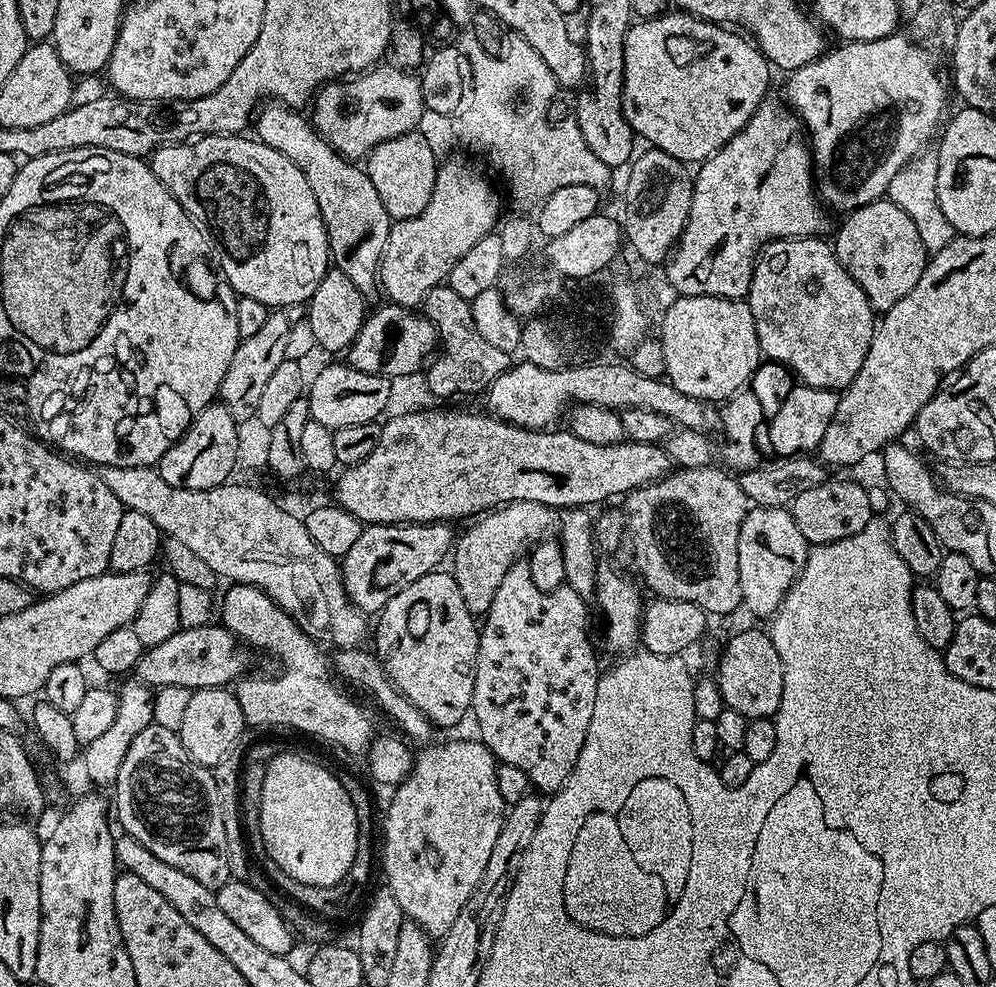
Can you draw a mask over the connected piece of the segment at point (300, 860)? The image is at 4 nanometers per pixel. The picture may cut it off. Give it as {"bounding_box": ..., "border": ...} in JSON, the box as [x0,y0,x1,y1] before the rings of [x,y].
{"bounding_box":[260,752,358,886],"border":[[[284,752],[267,761],[260,799],[260,838],[268,856],[279,871],[290,874],[306,886],[334,886],[346,878],[358,850],[358,818],[354,802],[344,789],[343,779],[328,768],[299,756],[296,752]]]}

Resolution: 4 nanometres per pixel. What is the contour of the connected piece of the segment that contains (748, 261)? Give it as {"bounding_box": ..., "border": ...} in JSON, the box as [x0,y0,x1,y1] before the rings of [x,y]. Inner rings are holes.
{"bounding_box":[666,98,829,297],"border":[[[766,98],[762,101],[758,106],[758,110],[754,110],[750,122],[746,122],[746,126],[742,130],[738,130],[738,134],[734,134],[734,138],[730,138],[730,142],[726,142],[726,146],[722,146],[713,156],[703,161],[703,163],[697,167],[700,169],[695,169],[688,221],[682,230],[680,240],[676,243],[676,247],[672,249],[666,261],[666,275],[668,281],[676,287],[677,293],[681,296],[724,297],[727,292],[741,292],[744,297],[747,297],[748,291],[750,290],[752,275],[756,269],[756,261],[759,257],[760,249],[763,248],[765,244],[773,240],[816,238],[824,234],[824,231],[828,228],[829,213],[826,211],[825,205],[822,203],[814,183],[812,149],[810,147],[809,137],[806,135],[805,125],[783,99],[780,99],[781,101],[772,99],[773,98]]]}

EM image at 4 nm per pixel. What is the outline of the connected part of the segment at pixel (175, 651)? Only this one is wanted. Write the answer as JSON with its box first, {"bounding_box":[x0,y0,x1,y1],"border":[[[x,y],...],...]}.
{"bounding_box":[134,622,248,690],"border":[[[209,622],[193,628],[181,627],[166,641],[143,649],[134,676],[153,690],[164,687],[195,690],[232,686],[245,675],[244,667],[248,664],[248,656],[244,651],[245,645],[219,622]]]}

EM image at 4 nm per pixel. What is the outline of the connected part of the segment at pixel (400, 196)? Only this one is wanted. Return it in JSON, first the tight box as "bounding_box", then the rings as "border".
{"bounding_box":[364,130,439,221],"border":[[[418,130],[388,139],[372,148],[364,169],[393,221],[420,216],[434,192],[439,168],[438,154]]]}

